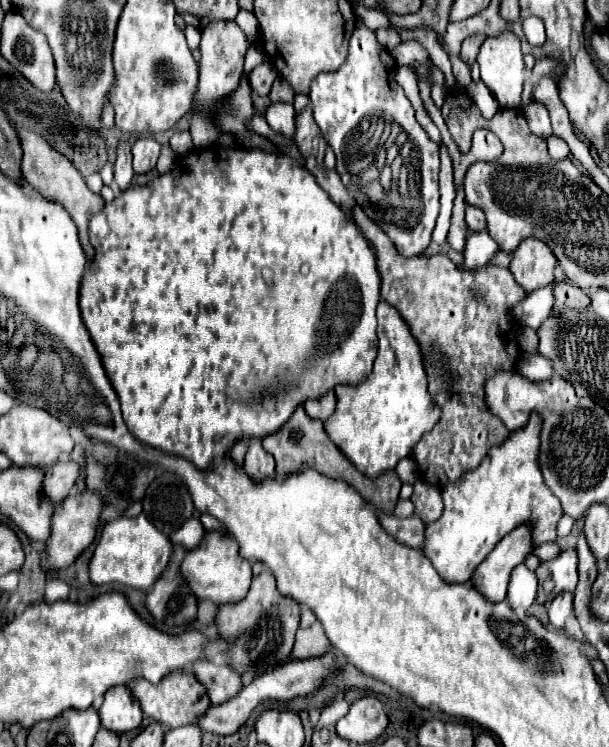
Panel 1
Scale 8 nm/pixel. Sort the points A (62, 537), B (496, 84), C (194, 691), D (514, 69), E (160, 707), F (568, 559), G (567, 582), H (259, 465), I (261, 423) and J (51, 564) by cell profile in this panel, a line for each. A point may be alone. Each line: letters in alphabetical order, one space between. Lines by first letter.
A J
B D
C E
F G
H
I

